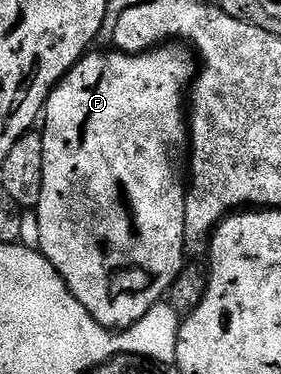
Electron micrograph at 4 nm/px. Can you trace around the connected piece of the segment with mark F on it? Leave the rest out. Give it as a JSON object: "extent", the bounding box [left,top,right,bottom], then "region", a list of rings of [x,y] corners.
{"extent":[35,45,199,331],"region":[[[162,45],[160,47],[154,47],[151,51],[145,51],[141,55],[127,55],[124,53],[93,54],[94,53],[86,54],[85,58],[80,59],[73,68],[62,77],[61,82],[54,87],[52,93],[49,95],[49,100],[45,103],[43,112],[45,131],[42,130],[40,132],[40,137],[43,141],[43,193],[39,197],[39,205],[35,208],[35,212],[39,221],[39,232],[42,241],[40,252],[48,259],[49,264],[57,270],[59,277],[67,285],[69,292],[79,301],[79,305],[83,305],[83,309],[87,309],[87,313],[91,313],[91,317],[95,317],[95,321],[99,325],[103,325],[114,331],[124,331],[125,328],[131,327],[139,322],[155,304],[162,302],[162,300],[166,298],[167,292],[173,286],[173,283],[179,277],[181,271],[186,270],[187,267],[187,263],[185,263],[185,259],[187,260],[187,252],[185,250],[185,193],[187,190],[187,148],[191,143],[189,138],[189,124],[187,122],[187,92],[192,88],[199,74],[199,63],[195,58],[194,52],[185,45]]]}

